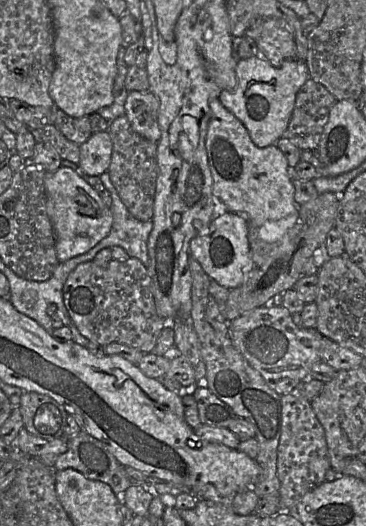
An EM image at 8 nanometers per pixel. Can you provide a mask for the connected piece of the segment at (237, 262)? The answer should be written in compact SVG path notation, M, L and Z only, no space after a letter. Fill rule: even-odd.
M227 211L209 224L195 220L197 235L190 241L189 253L201 265L204 272L229 290L242 285L251 265L248 221L239 214Z

